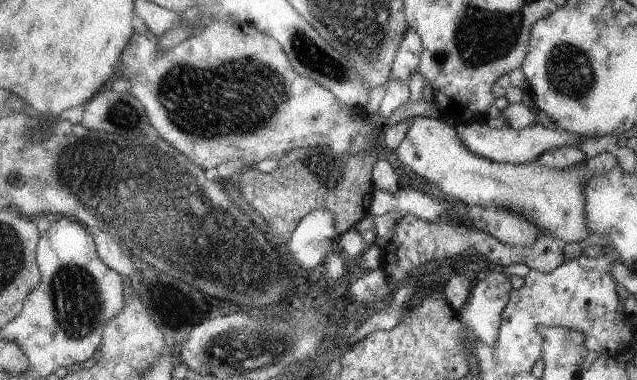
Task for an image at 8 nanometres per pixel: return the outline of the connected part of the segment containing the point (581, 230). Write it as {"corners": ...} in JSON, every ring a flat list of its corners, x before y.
{"corners":[[414,116,410,120,412,122,406,130,406,136,395,148,396,158,414,174,435,184,447,200,456,200,466,206,518,212,560,244,580,242,589,235,586,220,582,216,582,188,590,176,608,172,610,168,617,166,616,158,611,153,599,153,585,159,578,171,574,168,571,170,570,167,551,169,538,164,524,166,490,162,462,148,462,142,458,140,450,120,422,116]]}

